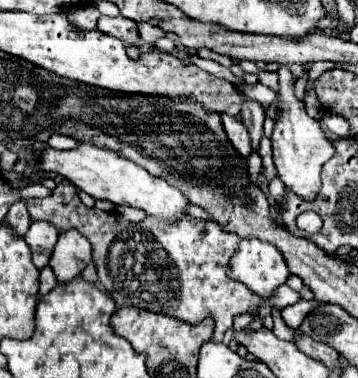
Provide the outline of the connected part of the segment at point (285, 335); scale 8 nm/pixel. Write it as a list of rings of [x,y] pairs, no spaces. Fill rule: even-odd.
[[[271,309],[271,317],[273,317],[273,333],[279,337],[279,339],[285,339],[285,341],[293,341],[293,329],[289,329],[279,313],[279,309]]]

